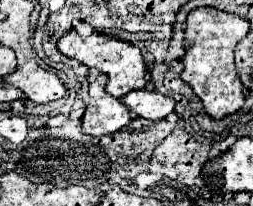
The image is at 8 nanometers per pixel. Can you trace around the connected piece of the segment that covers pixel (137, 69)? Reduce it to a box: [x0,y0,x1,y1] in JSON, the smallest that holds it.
[57,30,147,98]

